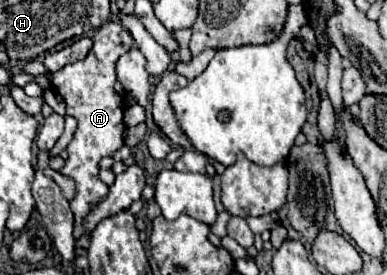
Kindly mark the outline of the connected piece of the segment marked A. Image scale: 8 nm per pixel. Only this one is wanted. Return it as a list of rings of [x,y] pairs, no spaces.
[[[108,20],[106,24],[102,24],[102,28],[94,30],[92,38],[94,38],[94,48],[84,60],[66,64],[58,72],[50,74],[50,82],[52,86],[56,86],[56,94],[66,104],[66,114],[74,116],[78,122],[76,134],[68,144],[66,166],[60,170],[62,174],[74,178],[78,186],[78,194],[70,202],[70,208],[76,216],[78,232],[82,232],[82,220],[90,214],[94,206],[98,206],[104,200],[108,192],[108,186],[98,180],[98,162],[104,156],[112,156],[124,144],[122,116],[126,108],[124,106],[126,92],[116,78],[116,60],[122,54],[126,54],[134,44],[134,38],[130,36],[130,32],[126,32],[126,28],[114,20]]]

